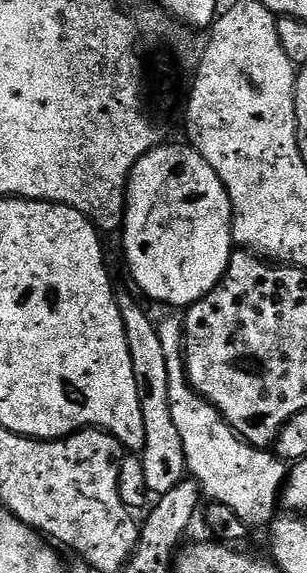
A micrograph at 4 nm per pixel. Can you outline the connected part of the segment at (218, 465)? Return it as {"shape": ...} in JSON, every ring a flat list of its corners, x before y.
{"shape":[[179,318,160,319,158,326,162,349,166,352,166,369,170,369,170,414,182,436,187,474,195,479,205,500,221,503,232,510,249,529,267,528,277,518,284,480,289,468,285,460,268,449,253,447,188,384,184,372,184,329]]}

